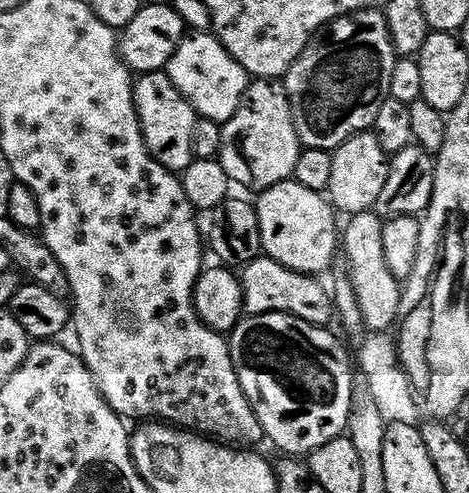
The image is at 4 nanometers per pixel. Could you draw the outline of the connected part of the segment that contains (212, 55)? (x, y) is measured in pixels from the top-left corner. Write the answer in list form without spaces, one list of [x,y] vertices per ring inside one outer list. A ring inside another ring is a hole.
[[[194,33],[182,38],[176,47],[172,59],[165,67],[170,81],[187,97],[192,107],[198,112],[199,118],[225,123],[236,115],[236,111],[242,102],[242,96],[246,94],[248,75],[217,36],[206,33]]]

